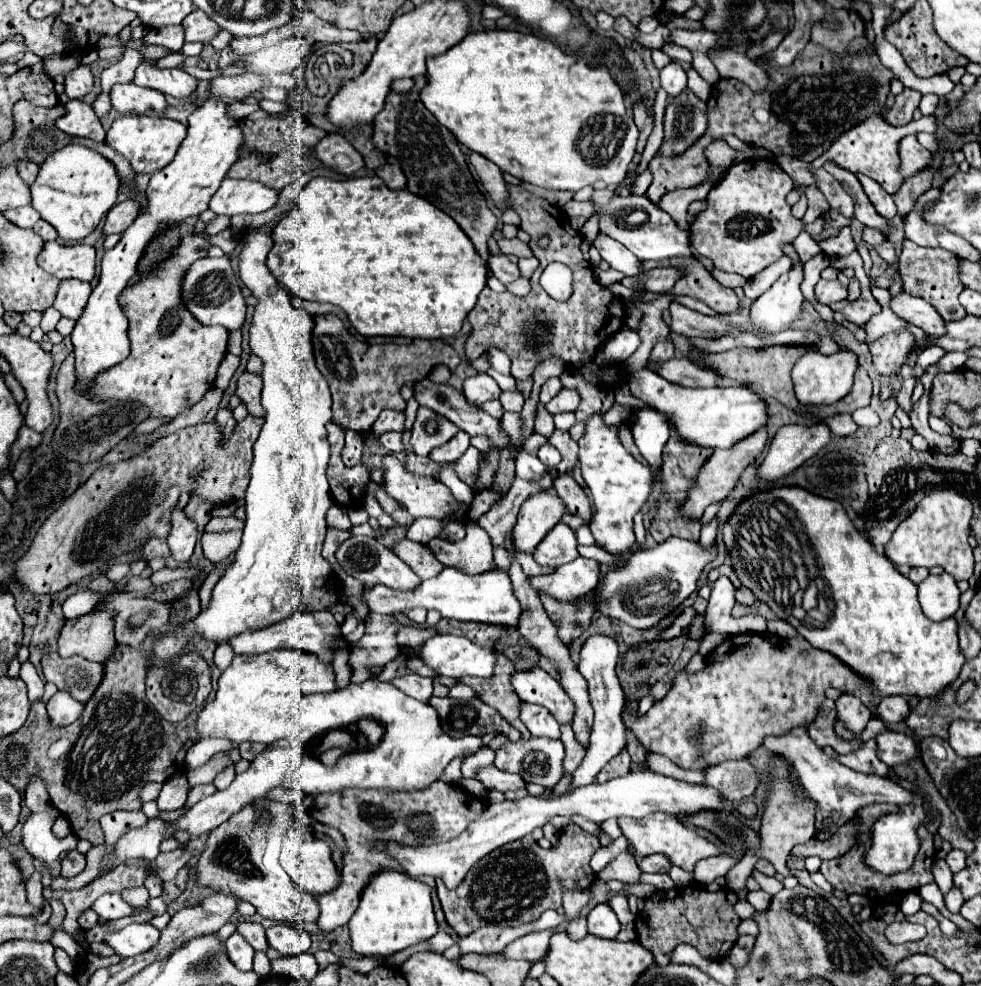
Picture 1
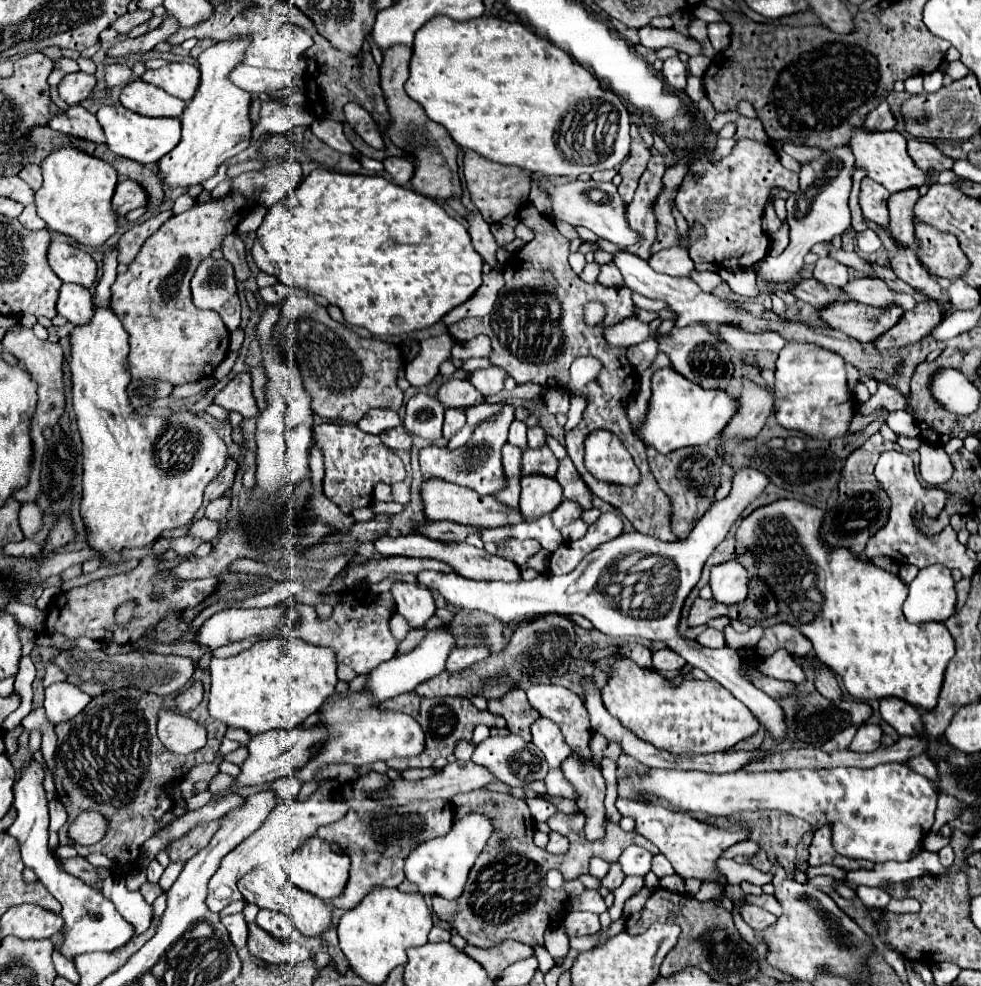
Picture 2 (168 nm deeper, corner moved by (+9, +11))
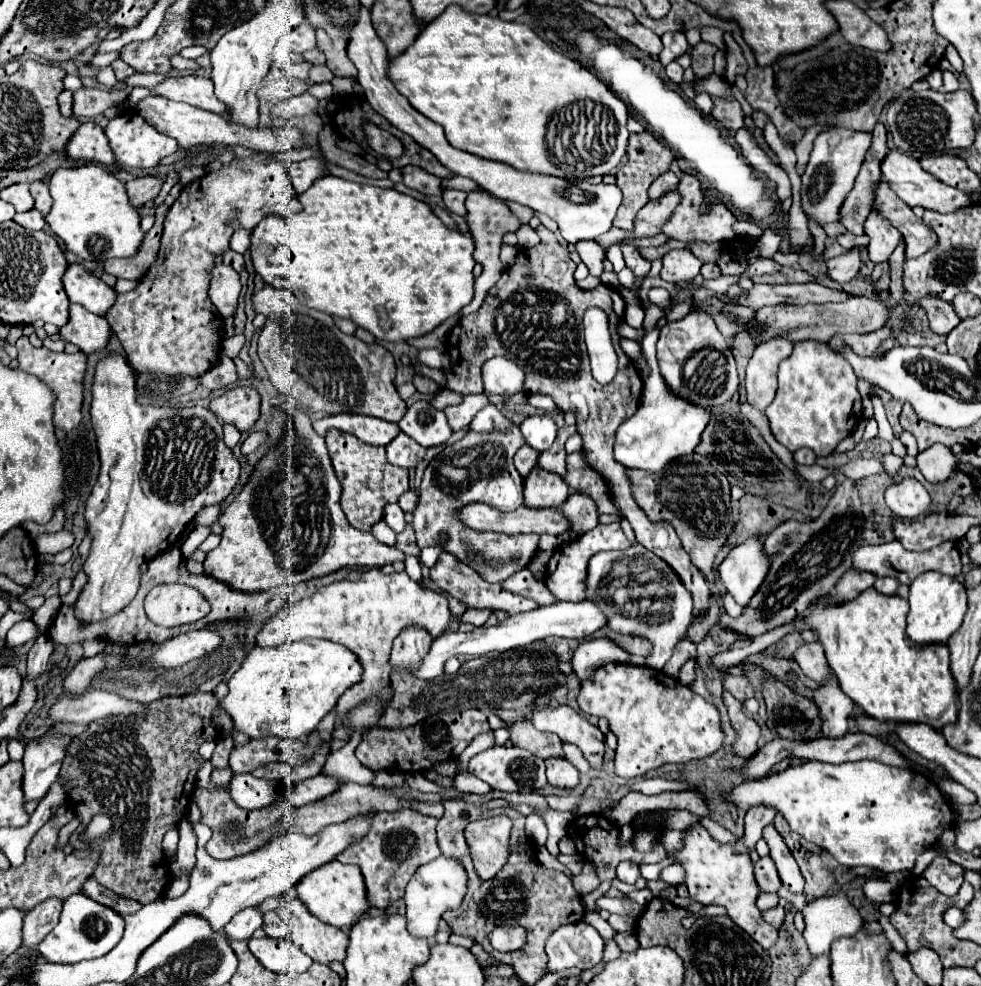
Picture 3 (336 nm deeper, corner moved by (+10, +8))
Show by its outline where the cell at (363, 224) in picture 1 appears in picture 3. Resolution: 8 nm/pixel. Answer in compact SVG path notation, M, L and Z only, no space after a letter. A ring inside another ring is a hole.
M322 176L318 178L306 192L300 194L300 204L304 206L302 212L298 214L292 214L292 216L280 216L280 214L274 214L274 216L266 216L254 230L252 230L252 246L250 246L250 254L252 254L252 262L254 262L254 268L256 272L264 278L266 284L274 286L274 288L286 288L290 292L294 292L294 296L310 306L310 308L318 308L326 314L334 314L334 316L340 316L340 318L348 318L352 320L356 326L362 326L366 328L368 332L372 332L378 340L388 340L388 342L398 342L398 340L410 340L410 338L416 338L416 336L424 336L428 332L432 332L438 324L442 324L446 318L458 314L466 304L470 304L470 300L474 298L474 274L472 274L472 268L474 268L474 242L472 238L456 232L456 230L450 230L442 224L442 220L432 212L432 208L422 202L422 200L416 200L408 194L402 194L394 188L378 188L378 186L366 186L366 184L358 184L358 182L352 182L352 180L344 180L344 178L338 178L338 176ZM382 320L392 320L392 328L384 330L380 328L380 322Z

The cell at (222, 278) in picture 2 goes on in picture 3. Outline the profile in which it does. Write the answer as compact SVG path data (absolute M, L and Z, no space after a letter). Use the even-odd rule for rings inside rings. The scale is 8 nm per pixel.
M220 264L220 272L212 276L210 288L208 288L208 300L216 306L222 318L234 316L238 308L238 296L240 296L240 278L238 272L230 266Z

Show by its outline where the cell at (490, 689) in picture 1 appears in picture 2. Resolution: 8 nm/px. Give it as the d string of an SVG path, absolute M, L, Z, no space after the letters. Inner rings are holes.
M521 687L511 689L507 693L507 697L489 701L489 711L495 715L505 717L507 721L507 729L519 737L523 737L525 741L531 741L531 725L535 719L539 719L541 715L529 705L525 691Z

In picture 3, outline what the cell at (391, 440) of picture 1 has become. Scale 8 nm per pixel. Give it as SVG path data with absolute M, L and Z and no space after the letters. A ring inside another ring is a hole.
M400 432L390 444L386 444L388 462L402 468L414 468L424 458L424 452L426 450L418 442L410 440L410 436L406 436L404 432Z

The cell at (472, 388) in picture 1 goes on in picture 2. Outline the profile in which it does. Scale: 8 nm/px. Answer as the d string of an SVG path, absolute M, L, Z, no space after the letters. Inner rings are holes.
M489 367L489 369L477 369L471 373L471 383L477 387L481 395L495 395L503 389L507 371L501 367Z

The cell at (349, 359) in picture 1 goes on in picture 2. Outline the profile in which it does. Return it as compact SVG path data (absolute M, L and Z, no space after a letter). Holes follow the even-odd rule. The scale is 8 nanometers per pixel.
M289 295L281 303L281 317L273 329L273 339L279 341L277 345L283 347L285 359L289 365L299 365L299 375L303 377L303 387L311 397L311 409L319 417L325 419L339 419L347 423L357 423L369 409L381 407L399 411L403 405L403 391L397 387L397 371L403 363L401 351L385 341L379 339L363 339L355 331L347 329L345 325L333 321L325 307L317 305L313 299L303 295Z

